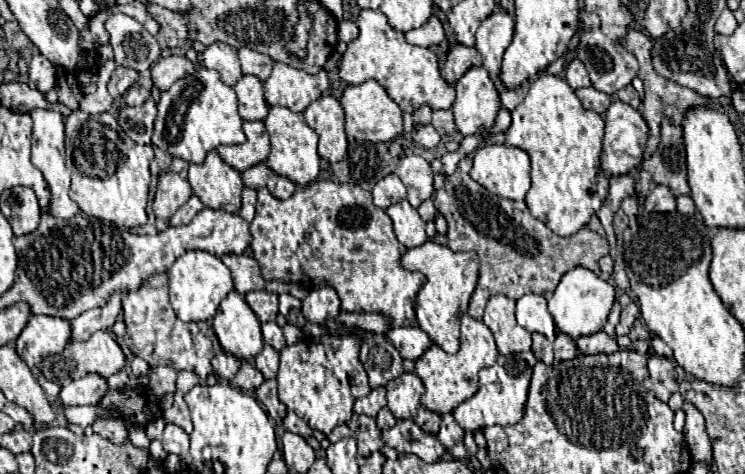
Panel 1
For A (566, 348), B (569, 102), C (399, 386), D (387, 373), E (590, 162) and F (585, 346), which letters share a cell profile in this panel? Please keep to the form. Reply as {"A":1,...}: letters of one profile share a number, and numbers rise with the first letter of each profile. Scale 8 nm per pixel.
{"A":1,"B":2,"C":3,"D":4,"E":2,"F":5}

